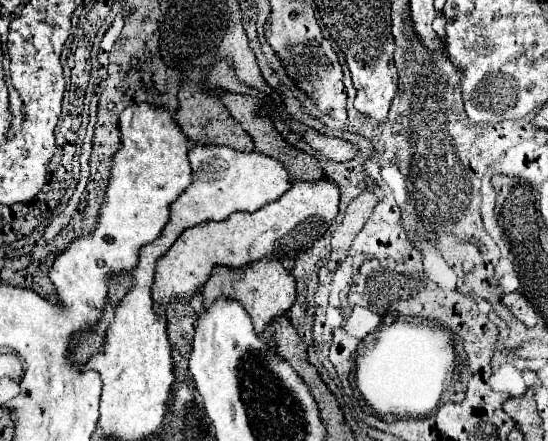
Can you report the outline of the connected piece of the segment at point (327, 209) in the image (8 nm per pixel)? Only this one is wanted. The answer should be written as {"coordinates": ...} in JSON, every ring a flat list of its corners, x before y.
{"coordinates":[[322,178,320,182,298,180,278,200,252,214,234,212,222,222,208,220,188,228,156,264,156,278,152,286,152,298,156,306,166,304,174,296,190,298,206,284,216,264,240,268,260,258,298,258,306,248,326,234,328,226,338,214,338,204,340,190,336,182,330,182,330,178]]}

